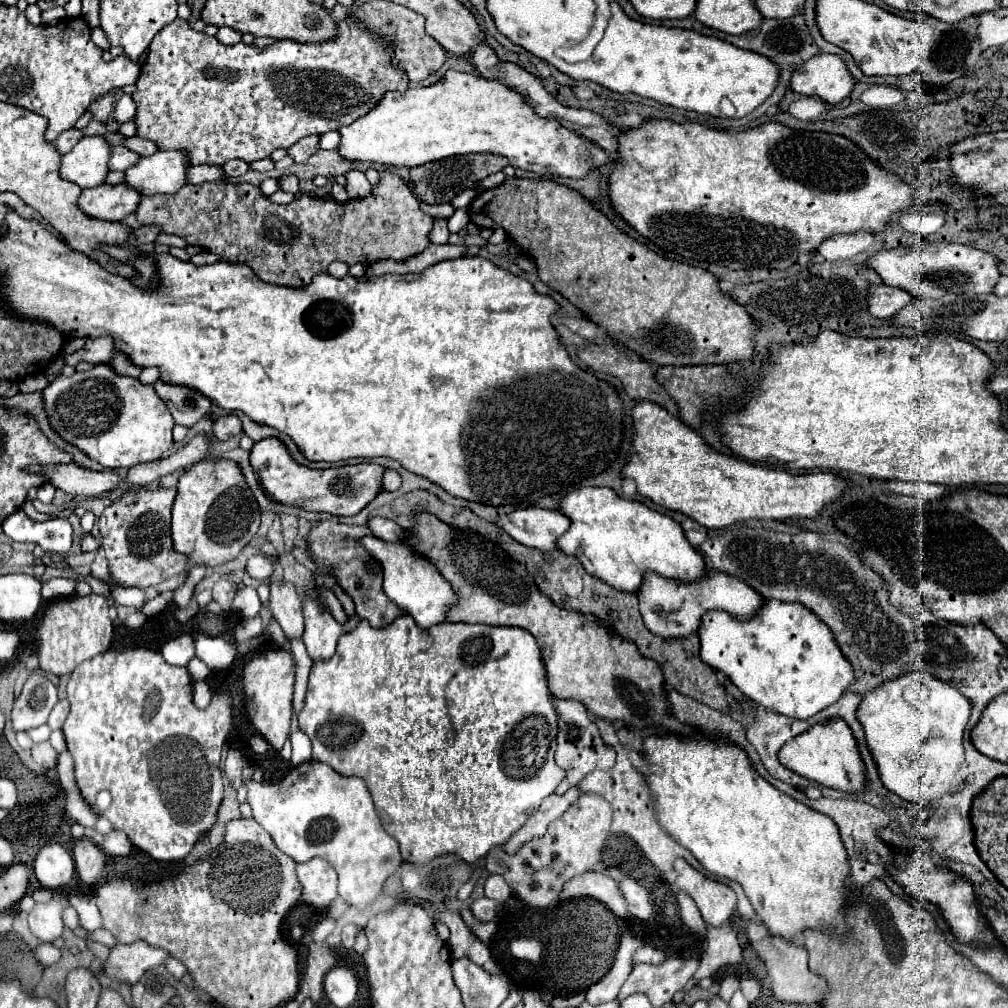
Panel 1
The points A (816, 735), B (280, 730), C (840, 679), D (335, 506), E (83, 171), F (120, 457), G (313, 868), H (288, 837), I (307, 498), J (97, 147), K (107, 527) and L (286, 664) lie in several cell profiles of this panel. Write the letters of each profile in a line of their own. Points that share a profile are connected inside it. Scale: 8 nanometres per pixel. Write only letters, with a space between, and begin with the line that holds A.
A
B L
C
D I
E J
F
G
H
K

